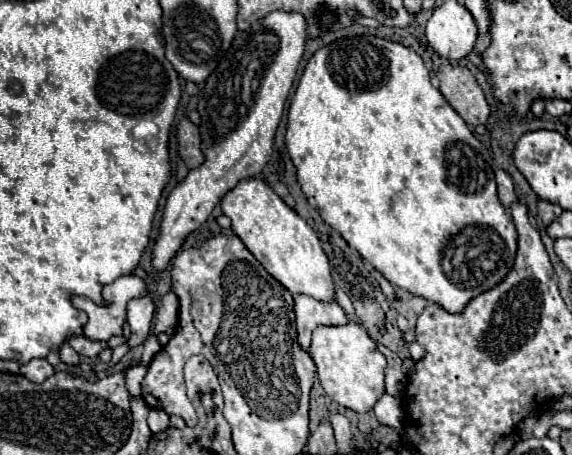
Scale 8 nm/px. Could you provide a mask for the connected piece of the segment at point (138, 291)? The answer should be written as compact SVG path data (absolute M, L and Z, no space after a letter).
M121 276L113 284L103 288L103 304L95 304L91 298L85 296L71 296L71 304L77 310L87 314L87 324L83 328L85 338L97 342L105 342L111 336L123 336L123 322L125 322L125 308L131 298L141 296L147 290L143 278L137 276Z

